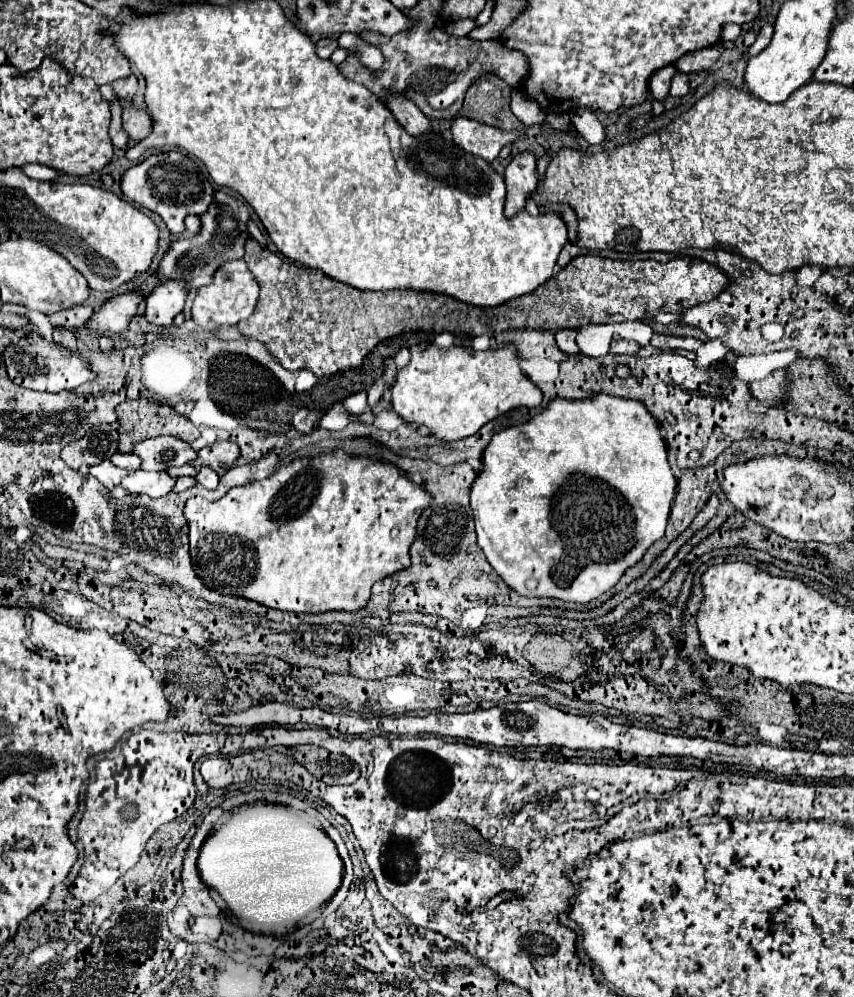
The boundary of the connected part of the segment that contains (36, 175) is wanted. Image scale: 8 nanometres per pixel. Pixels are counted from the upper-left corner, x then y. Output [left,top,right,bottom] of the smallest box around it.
[22,165,62,181]

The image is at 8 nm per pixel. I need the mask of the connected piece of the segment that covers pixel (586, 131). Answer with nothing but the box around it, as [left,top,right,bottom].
[570,111,604,145]

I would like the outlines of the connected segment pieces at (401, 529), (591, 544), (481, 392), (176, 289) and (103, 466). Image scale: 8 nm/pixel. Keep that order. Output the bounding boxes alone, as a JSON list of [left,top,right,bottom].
[[184,451,430,613],[470,395,678,603],[390,345,542,443],[144,281,186,327],[88,459,128,499]]

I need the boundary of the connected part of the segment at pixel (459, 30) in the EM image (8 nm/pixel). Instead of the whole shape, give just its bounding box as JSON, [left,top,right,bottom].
[444,19,474,37]

